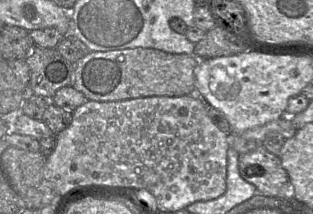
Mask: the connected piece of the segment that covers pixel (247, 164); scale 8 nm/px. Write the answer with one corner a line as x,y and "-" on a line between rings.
262,145
239,154
238,166
240,176
265,196
281,193
288,183
289,177
279,156
268,152

